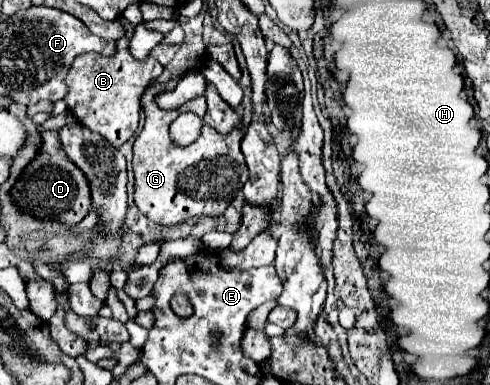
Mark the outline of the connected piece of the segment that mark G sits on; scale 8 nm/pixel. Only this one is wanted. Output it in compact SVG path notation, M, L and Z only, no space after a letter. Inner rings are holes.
M177 80L167 84L151 84L141 98L145 110L145 126L133 144L133 172L135 172L135 192L133 200L137 208L153 222L163 226L175 226L195 216L219 216L231 204L247 180L247 164L241 154L241 141L245 128L238 123L234 134L219 134L215 128L207 126L207 134L201 134L189 146L177 146L169 138L169 124L179 116L179 112L205 114L205 98L189 100L177 110L163 110L155 102L155 94L173 90Z

